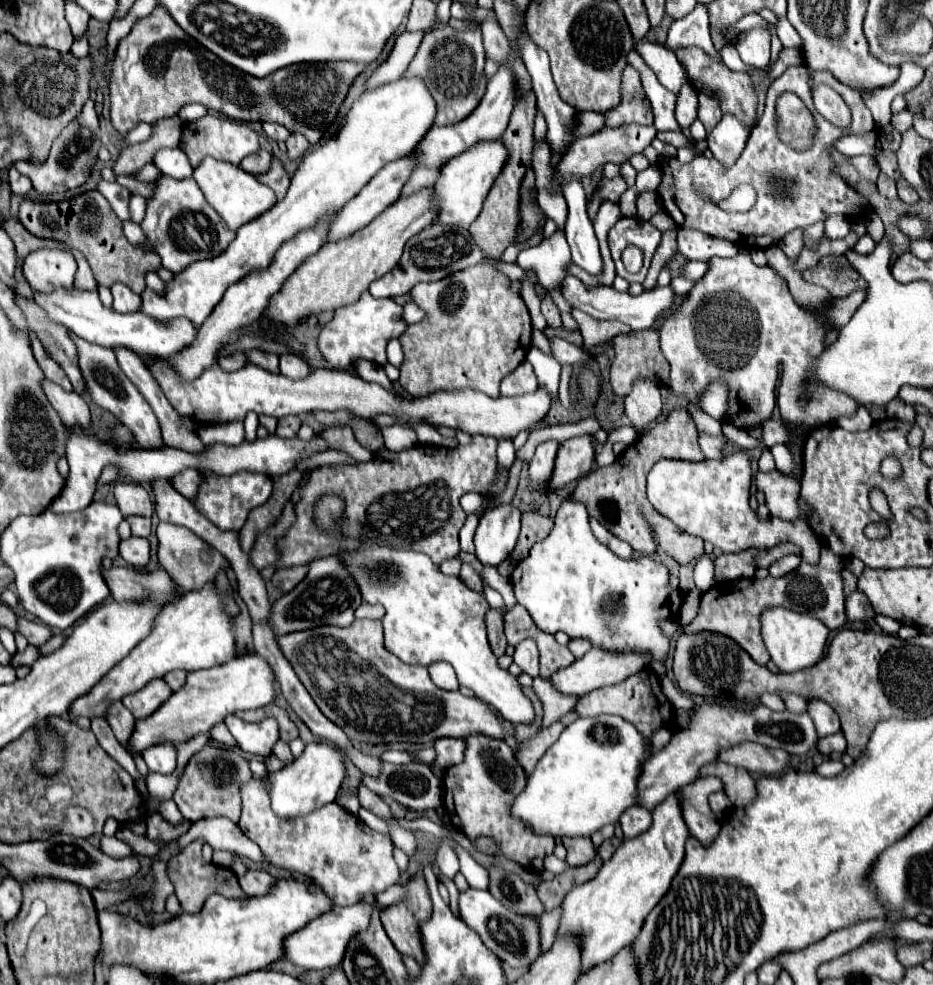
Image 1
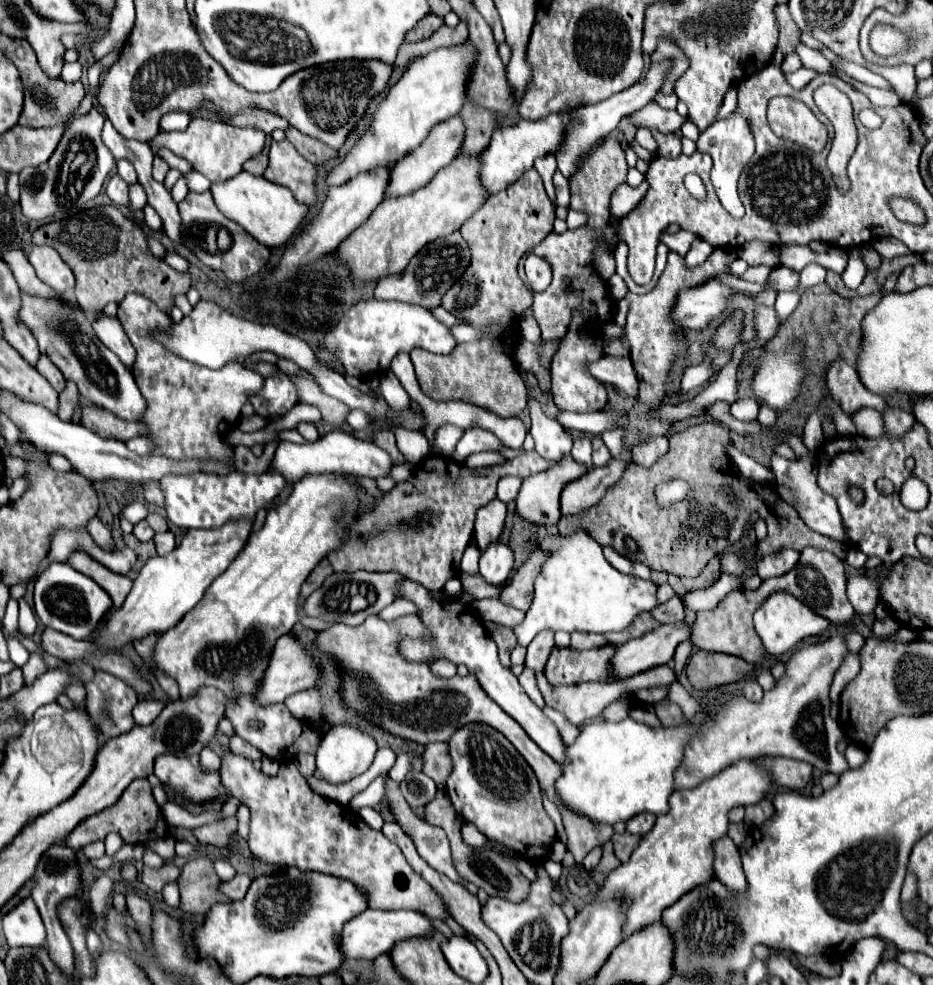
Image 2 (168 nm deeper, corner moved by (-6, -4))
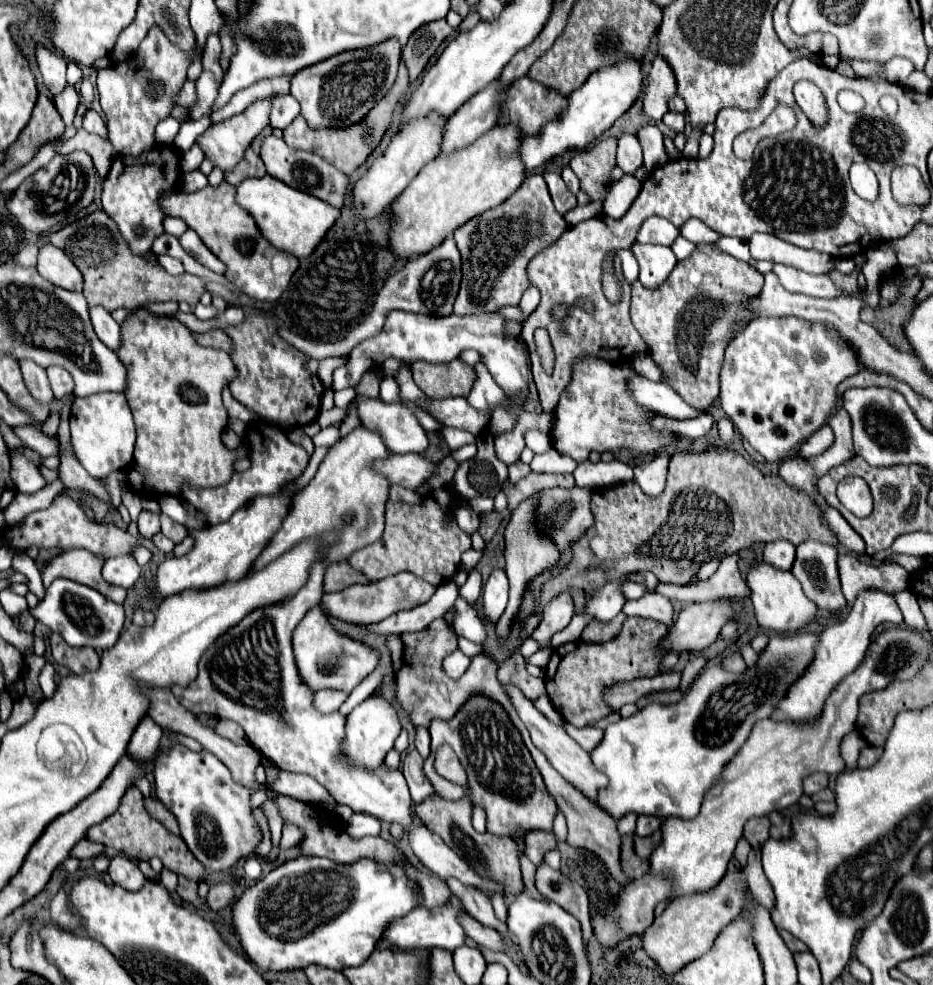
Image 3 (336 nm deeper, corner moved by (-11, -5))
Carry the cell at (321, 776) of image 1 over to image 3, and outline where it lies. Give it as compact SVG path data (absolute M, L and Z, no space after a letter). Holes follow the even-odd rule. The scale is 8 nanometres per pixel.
M373 694L371 698L367 698L365 702L361 702L349 716L347 716L347 724L345 724L345 744L343 744L343 756L353 764L353 766L361 766L367 770L377 768L385 754L393 748L397 736L401 734L401 722L399 722L399 714L397 708L393 706L393 702L389 702L387 698L383 698L381 694Z

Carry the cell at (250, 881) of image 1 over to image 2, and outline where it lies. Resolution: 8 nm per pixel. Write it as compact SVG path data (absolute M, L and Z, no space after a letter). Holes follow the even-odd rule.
M236 875L234 879L230 879L230 881L224 881L222 885L220 885L220 891L224 893L224 895L228 895L230 899L234 899L234 901L238 901L238 899L244 899L244 895L248 893L248 887L252 885L252 877L250 875Z

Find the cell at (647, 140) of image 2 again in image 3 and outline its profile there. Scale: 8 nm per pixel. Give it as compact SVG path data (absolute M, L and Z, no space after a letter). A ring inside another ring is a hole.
M645 126L637 132L637 138L643 146L643 156L645 156L645 168L653 172L657 164L665 164L669 160L665 146L663 146L663 132L657 126Z

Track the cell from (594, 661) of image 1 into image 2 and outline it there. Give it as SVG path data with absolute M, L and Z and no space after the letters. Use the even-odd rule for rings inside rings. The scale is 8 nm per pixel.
M674 623L660 625L638 639L618 645L610 659L610 679L628 679L652 667L666 665L674 657L676 645L688 637L690 627L686 623Z

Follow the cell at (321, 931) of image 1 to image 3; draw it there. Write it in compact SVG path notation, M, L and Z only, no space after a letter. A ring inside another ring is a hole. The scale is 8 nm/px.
M451 896L451 904L439 906L439 908L415 908L407 916L395 920L387 930L383 940L391 942L391 946L399 950L413 950L413 948L443 948L453 952L455 948L465 944L465 930L459 924L459 916L465 912L461 900L457 896Z

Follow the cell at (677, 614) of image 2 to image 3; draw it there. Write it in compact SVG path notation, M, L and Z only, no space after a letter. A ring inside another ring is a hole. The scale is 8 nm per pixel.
M627 618L621 626L617 638L603 644L587 644L583 640L563 644L555 648L547 668L545 668L545 684L547 694L555 706L555 710L563 716L565 722L573 726L589 726L611 714L609 706L603 700L603 688L615 682L635 680L635 678L653 678L661 674L661 640L667 634L667 626L655 620L645 618Z

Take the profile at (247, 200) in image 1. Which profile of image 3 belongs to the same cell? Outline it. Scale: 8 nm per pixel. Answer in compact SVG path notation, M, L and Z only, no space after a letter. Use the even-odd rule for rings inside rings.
M269 174L263 178L243 180L237 186L237 202L247 212L251 212L259 230L273 246L287 250L287 252L293 252L297 258L309 256L317 248L317 244L325 238L329 228L341 216L339 208L333 208L331 204L325 204L323 200L313 198L305 192L293 190L291 186L283 184L281 180L277 180Z

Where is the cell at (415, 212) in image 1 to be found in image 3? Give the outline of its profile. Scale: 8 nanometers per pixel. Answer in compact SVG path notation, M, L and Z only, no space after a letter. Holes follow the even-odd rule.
M505 124L505 128L493 126L489 132L479 136L469 148L461 148L449 156L437 156L431 160L423 170L417 174L417 178L405 188L405 192L393 202L395 222L391 228L391 248L397 252L397 256L419 256L429 252L433 246L439 246L449 234L453 234L459 226L463 226L467 220L471 220L477 214L483 214L485 210L491 210L505 202L525 180L525 168L519 158L519 146L521 146L523 132L521 128L513 124Z

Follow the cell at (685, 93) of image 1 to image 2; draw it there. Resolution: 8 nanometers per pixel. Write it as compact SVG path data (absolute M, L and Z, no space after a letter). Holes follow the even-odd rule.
M648 103L640 111L634 111L630 115L630 123L636 127L646 127L646 129L656 129L660 133L678 133L682 123L686 119L678 111L666 111L658 107L656 103Z

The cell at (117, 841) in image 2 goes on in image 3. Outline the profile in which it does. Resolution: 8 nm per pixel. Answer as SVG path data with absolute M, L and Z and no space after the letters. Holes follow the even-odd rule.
M115 854L107 872L115 884L127 890L139 890L145 884L145 876L137 868L137 864L131 858L121 856L121 854Z

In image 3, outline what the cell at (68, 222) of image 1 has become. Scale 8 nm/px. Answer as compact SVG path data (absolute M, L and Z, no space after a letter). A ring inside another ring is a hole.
M97 210L65 228L49 236L49 242L61 248L73 264L83 272L85 286L83 296L89 306L103 306L107 310L115 308L139 308L149 302L167 302L185 300L189 306L195 306L205 292L205 284L201 278L191 274L169 276L157 262L145 260L145 256L135 256L123 236L119 234L115 222L107 218L103 210Z

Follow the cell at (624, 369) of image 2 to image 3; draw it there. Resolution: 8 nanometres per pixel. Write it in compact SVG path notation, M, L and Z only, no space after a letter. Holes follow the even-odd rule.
M635 376L629 388L641 406L653 408L663 416L685 420L685 418L697 418L703 414L701 410L691 408L671 386L663 382L651 382L643 376Z

